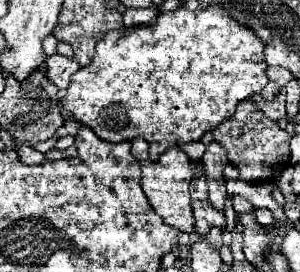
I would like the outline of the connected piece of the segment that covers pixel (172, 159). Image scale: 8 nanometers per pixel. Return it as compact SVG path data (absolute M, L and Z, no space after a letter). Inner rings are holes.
M141 137L134 138L131 141L131 153L141 163L143 170L143 192L149 198L149 204L159 212L159 216L173 228L179 228L183 232L193 234L195 220L191 212L191 198L189 198L189 184L193 180L193 164L187 158L181 148L169 148L167 152L161 154L157 162L151 162L148 158L149 144Z

